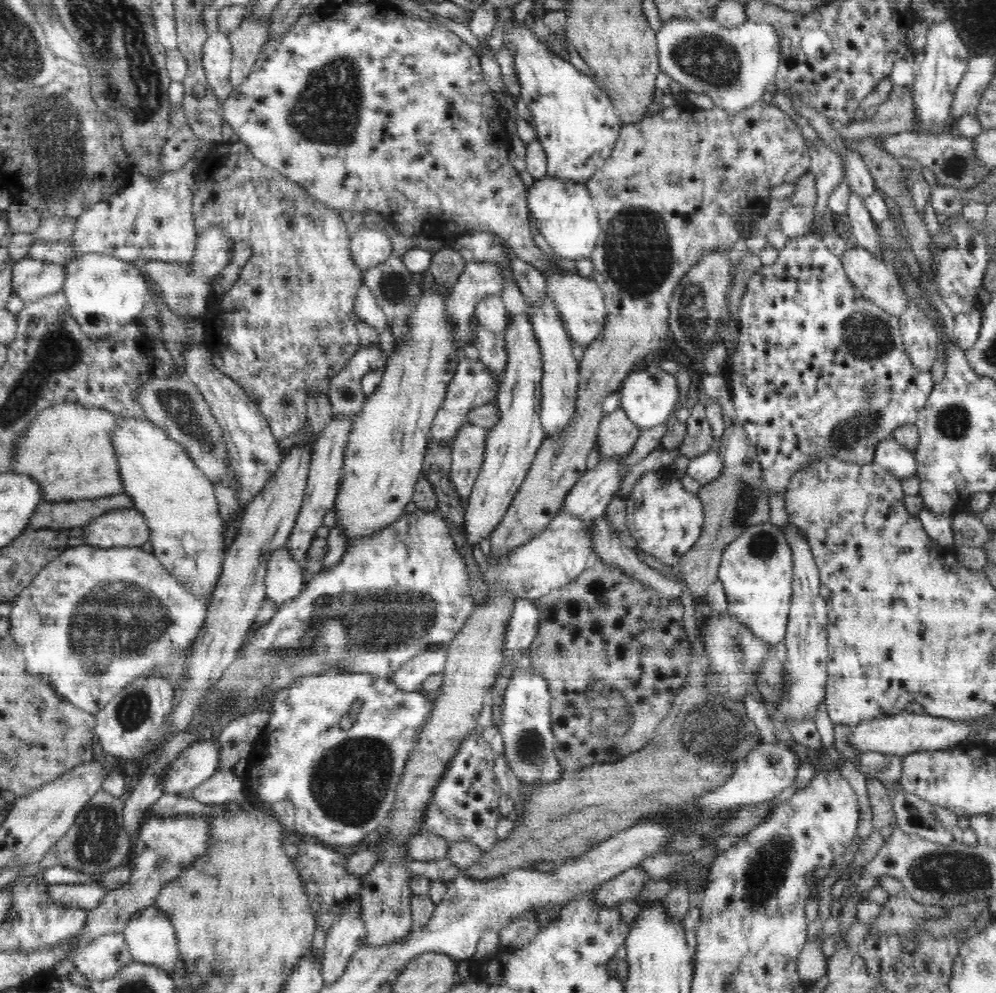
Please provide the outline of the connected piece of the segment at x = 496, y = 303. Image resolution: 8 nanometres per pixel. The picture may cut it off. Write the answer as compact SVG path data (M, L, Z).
M501 294L486 296L475 305L476 319L480 327L504 334L511 320L508 309L502 302Z

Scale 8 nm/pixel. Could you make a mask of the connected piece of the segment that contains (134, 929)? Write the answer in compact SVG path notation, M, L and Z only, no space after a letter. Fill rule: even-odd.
M155 905L139 910L123 930L134 961L154 965L172 976L180 960L175 928Z

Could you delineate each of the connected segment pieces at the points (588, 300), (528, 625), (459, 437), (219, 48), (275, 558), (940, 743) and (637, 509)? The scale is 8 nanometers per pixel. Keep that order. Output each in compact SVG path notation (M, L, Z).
M548 255L548 257L553 262L553 267L543 273L547 282L547 294L558 309L569 338L584 348L590 346L603 331L608 318L603 292L596 281L582 277L578 272L572 273L564 269L558 263L556 256Z
M517 599L512 608L512 616L506 628L505 660L516 662L516 667L523 654L531 646L536 632L538 632L540 611L536 601L530 599Z
M465 422L451 440L450 480L461 502L466 504L484 462L488 430Z
M217 32L209 36L202 50L203 70L205 71L208 85L217 97L220 105L235 89L229 82L233 48L228 36Z
M286 546L274 550L266 567L267 598L278 606L297 598L306 586L303 564L294 561Z
M903 710L894 716L862 721L857 727L851 727L846 740L860 754L881 752L904 757L914 752L942 750L965 742L967 736L976 727L979 727L979 722L978 724L967 724L967 722L938 718L926 713L910 714Z
M668 467L658 470L651 470L643 475L632 490L626 501L626 527L630 534L636 539L638 548L643 553L648 553L660 560L664 565L678 567L679 562L697 544L704 524L704 510L701 500L697 494L686 491L682 486L682 481L673 478Z

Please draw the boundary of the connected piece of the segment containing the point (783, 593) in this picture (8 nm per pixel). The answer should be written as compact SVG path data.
M770 522L749 527L742 536L731 543L718 566L718 579L727 597L724 611L750 628L752 634L766 641L775 649L784 640L789 621L789 610L793 596L794 559L792 549L786 543L782 528Z

